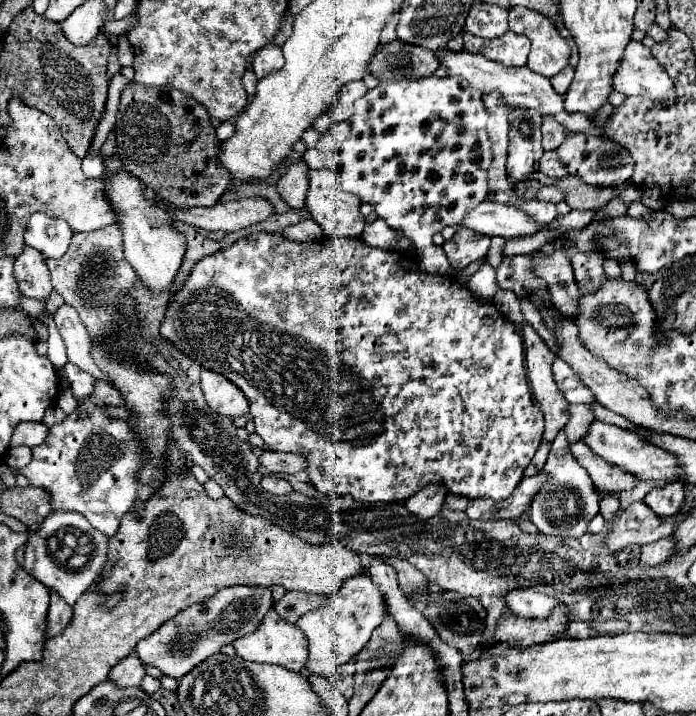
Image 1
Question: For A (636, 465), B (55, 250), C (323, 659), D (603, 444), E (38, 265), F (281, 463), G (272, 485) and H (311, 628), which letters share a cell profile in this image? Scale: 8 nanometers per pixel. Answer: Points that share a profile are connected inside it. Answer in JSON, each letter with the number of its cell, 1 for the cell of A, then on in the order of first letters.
{"A":1,"B":2,"C":3,"D":1,"E":4,"F":5,"G":6,"H":3}

